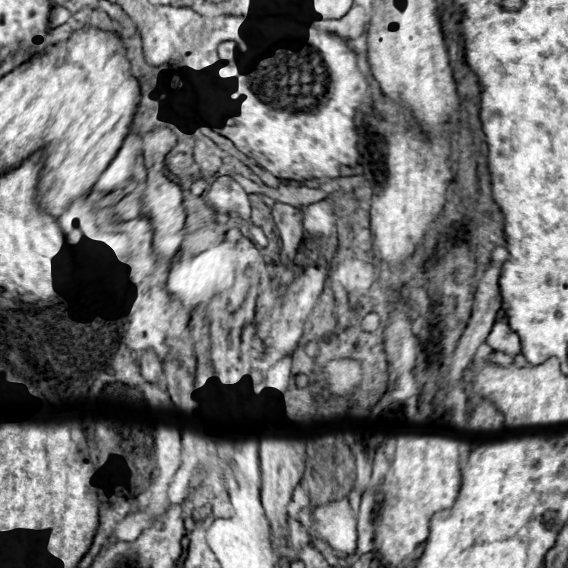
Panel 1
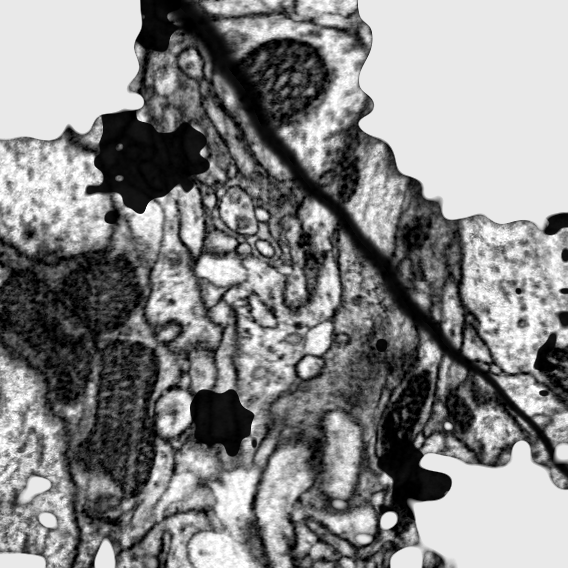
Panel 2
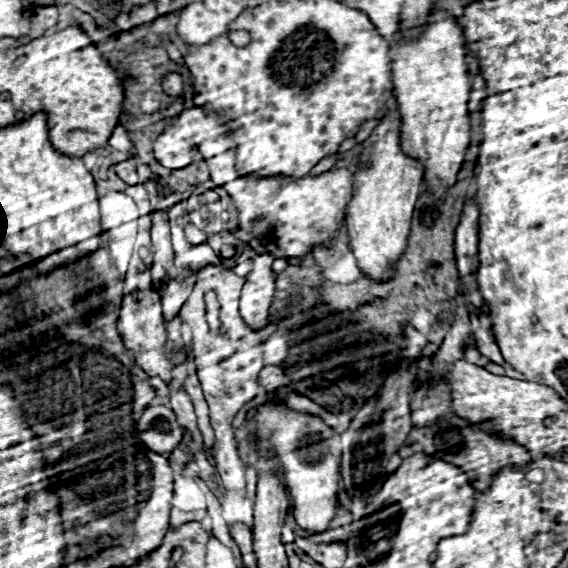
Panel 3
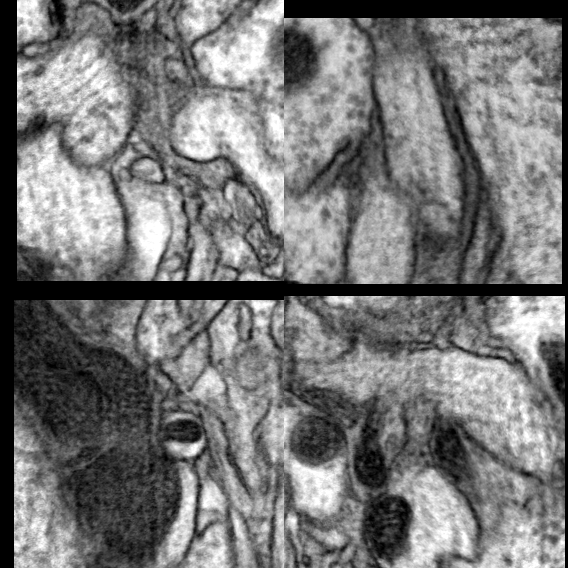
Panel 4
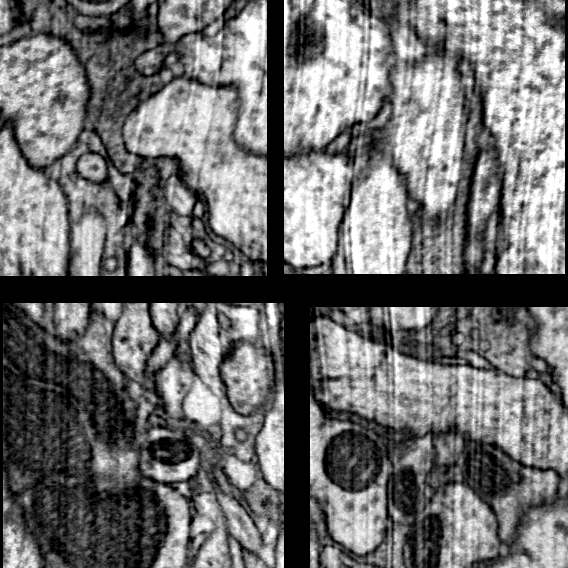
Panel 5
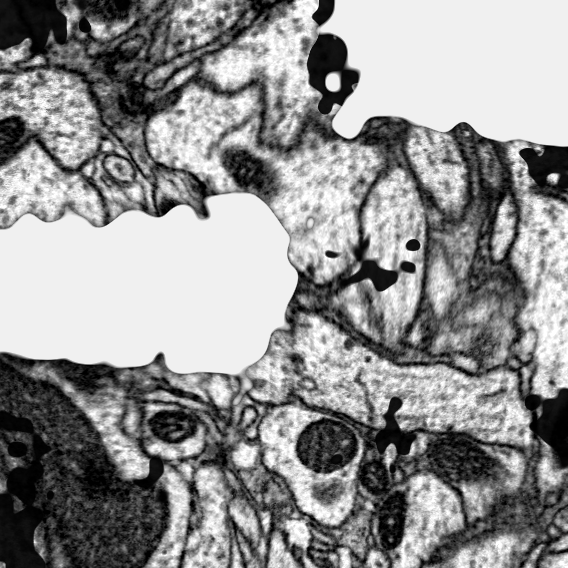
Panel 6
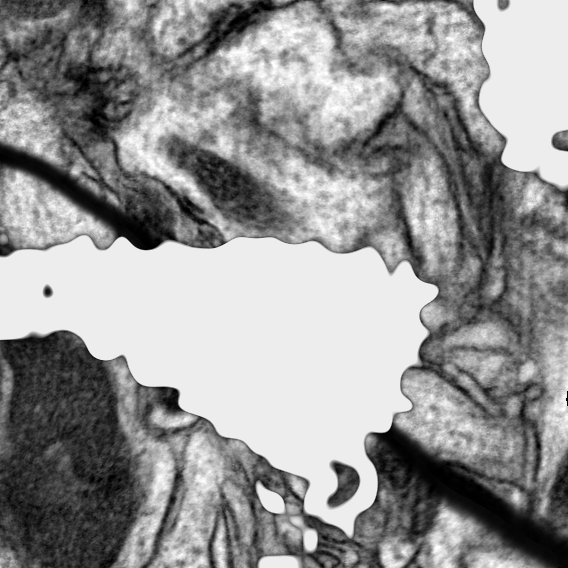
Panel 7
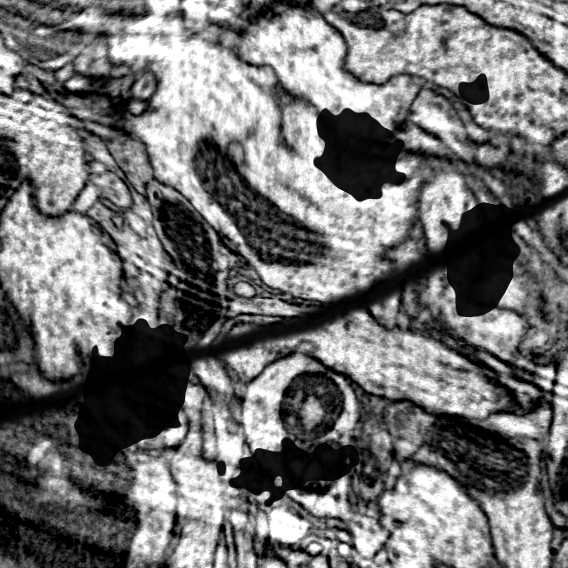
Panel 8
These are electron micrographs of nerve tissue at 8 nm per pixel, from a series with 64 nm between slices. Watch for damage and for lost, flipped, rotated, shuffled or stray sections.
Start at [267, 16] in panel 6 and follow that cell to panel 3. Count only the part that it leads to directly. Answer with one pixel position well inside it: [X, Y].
[288, 121]

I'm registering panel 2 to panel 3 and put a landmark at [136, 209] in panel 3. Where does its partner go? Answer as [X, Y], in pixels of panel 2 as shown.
[162, 214]

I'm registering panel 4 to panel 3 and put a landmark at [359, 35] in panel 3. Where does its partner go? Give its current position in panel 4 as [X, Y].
[340, 32]

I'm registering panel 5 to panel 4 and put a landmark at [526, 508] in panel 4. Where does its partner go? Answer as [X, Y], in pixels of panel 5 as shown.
[541, 497]

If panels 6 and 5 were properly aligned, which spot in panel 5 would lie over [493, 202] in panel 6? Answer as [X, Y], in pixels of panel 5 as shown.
[484, 213]

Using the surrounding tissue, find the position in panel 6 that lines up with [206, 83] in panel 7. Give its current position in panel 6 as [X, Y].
[234, 69]

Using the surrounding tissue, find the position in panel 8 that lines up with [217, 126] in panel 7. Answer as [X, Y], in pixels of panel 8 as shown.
[248, 136]

